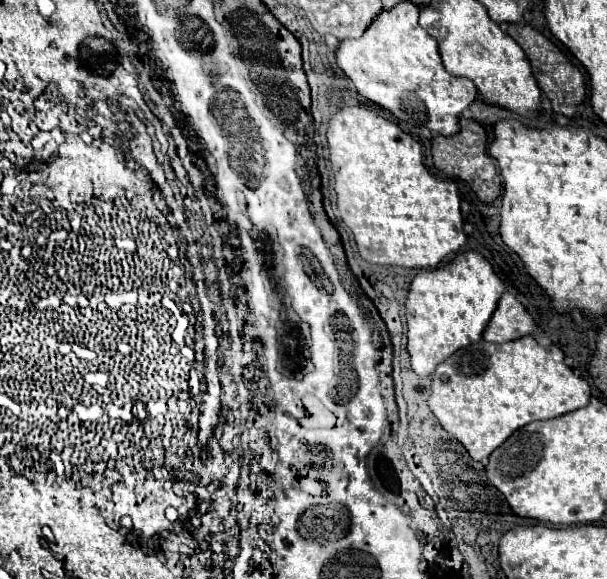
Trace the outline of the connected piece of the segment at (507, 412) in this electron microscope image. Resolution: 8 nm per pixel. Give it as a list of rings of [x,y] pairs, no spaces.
[[[522,337],[504,345],[494,345],[486,341],[470,343],[462,347],[444,363],[438,365],[432,379],[432,393],[428,405],[438,417],[440,425],[452,433],[470,453],[474,461],[486,461],[490,453],[502,445],[518,427],[524,427],[536,419],[552,419],[590,403],[590,385],[586,379],[572,373],[564,363],[564,355],[556,345],[542,347],[536,339]]]

